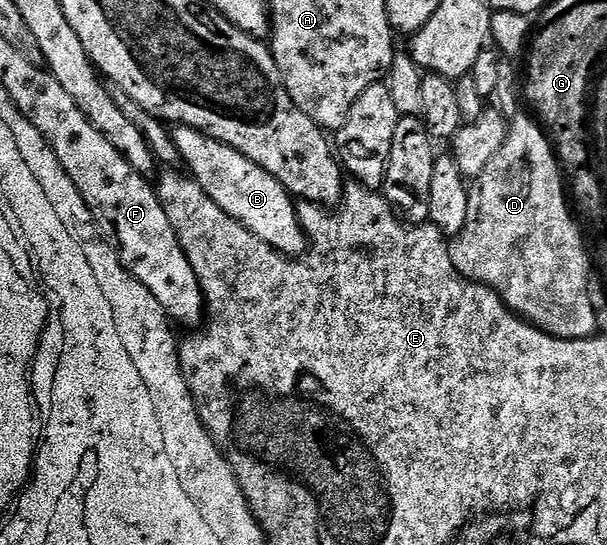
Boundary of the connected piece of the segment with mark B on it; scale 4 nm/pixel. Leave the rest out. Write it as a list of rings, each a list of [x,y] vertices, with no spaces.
[[[177,125],[172,130],[172,139],[180,153],[180,161],[186,167],[187,173],[195,178],[206,196],[222,208],[238,224],[242,224],[258,240],[270,244],[278,253],[285,256],[300,256],[306,250],[306,235],[300,227],[300,217],[296,215],[297,203],[293,195],[288,193],[266,168],[254,164],[242,152],[214,140],[203,134],[201,130],[195,130],[189,126]]]

